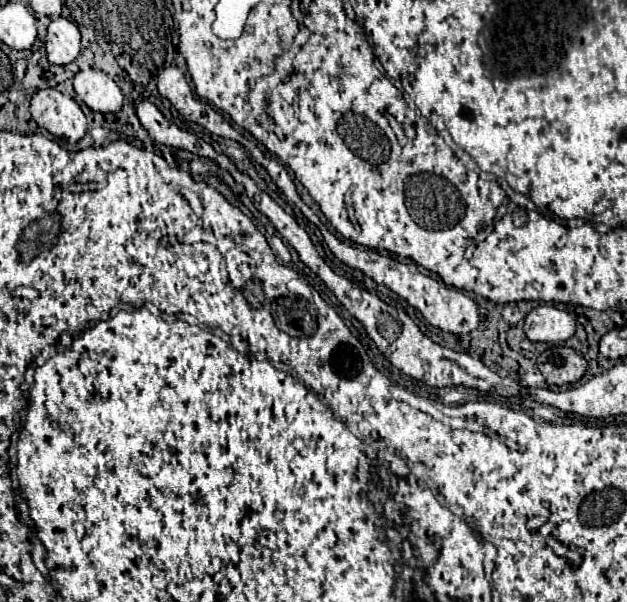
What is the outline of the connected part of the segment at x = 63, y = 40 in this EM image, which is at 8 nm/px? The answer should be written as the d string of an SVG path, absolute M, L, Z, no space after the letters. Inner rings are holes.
M58 16L48 24L46 54L50 64L70 64L80 54L80 32L74 22Z

